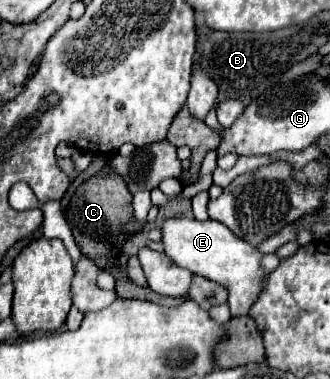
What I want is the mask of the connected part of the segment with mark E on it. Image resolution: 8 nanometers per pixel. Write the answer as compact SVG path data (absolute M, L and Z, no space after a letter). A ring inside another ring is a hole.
M187 216L165 218L161 226L161 242L167 258L171 258L177 266L189 270L191 274L199 274L217 284L223 284L229 290L227 302L231 316L245 316L259 298L259 292L263 292L263 284L267 280L261 270L263 254L259 254L255 246L233 236L231 230L227 230L225 224L219 224L217 220L201 222Z

